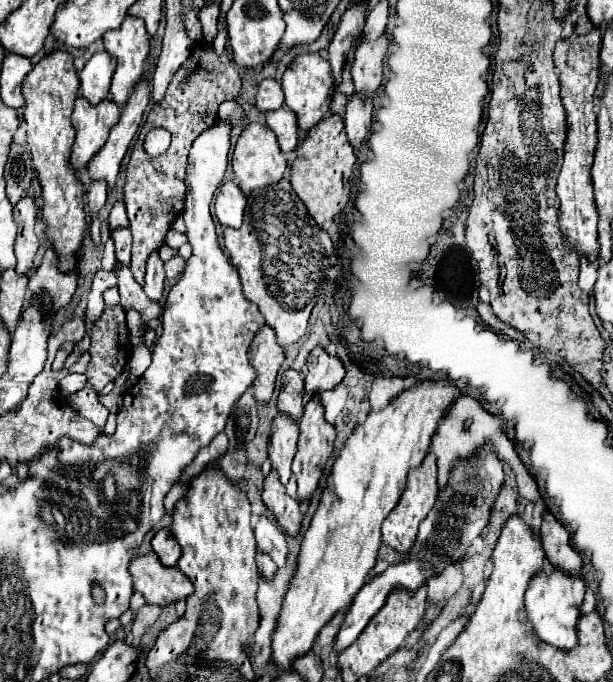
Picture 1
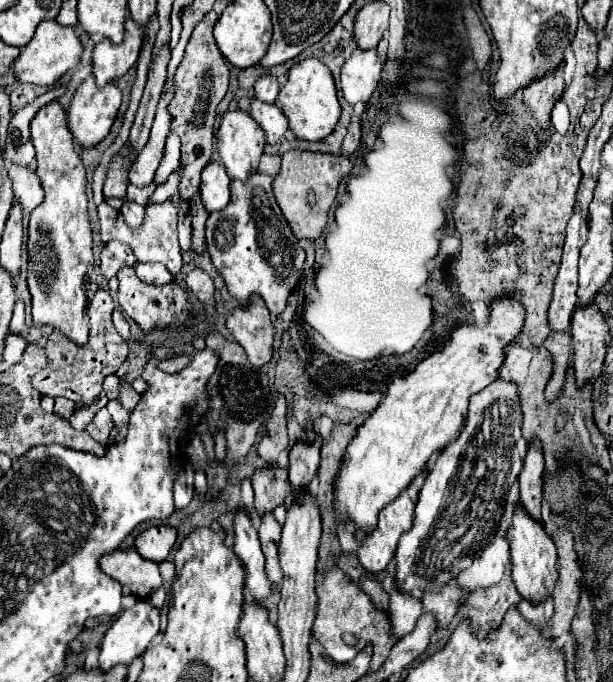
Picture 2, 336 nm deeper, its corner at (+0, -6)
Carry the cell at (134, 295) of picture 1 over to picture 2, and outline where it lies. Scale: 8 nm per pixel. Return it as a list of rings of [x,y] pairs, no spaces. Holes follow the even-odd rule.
[[[112,241],[102,249],[102,275],[106,279],[114,277],[122,267],[132,267],[136,263],[134,253],[128,245]]]

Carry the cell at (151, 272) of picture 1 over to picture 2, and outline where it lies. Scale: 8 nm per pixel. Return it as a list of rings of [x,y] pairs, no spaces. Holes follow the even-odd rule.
[[[124,201],[122,203],[122,215],[124,215],[124,221],[130,225],[130,227],[140,227],[142,225],[142,219],[144,219],[144,207],[134,203],[134,201]]]

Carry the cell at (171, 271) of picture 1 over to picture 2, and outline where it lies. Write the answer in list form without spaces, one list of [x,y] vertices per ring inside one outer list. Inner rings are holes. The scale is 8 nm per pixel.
[[[136,263],[134,271],[136,271],[138,279],[142,279],[144,283],[166,285],[166,283],[172,281],[170,271],[162,263]]]

